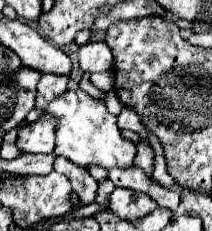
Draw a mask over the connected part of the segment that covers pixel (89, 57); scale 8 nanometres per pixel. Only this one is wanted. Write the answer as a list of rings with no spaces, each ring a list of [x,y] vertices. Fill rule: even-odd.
[[[88,43],[80,47],[80,67],[90,73],[100,73],[112,69],[112,51],[110,47],[100,43]]]

